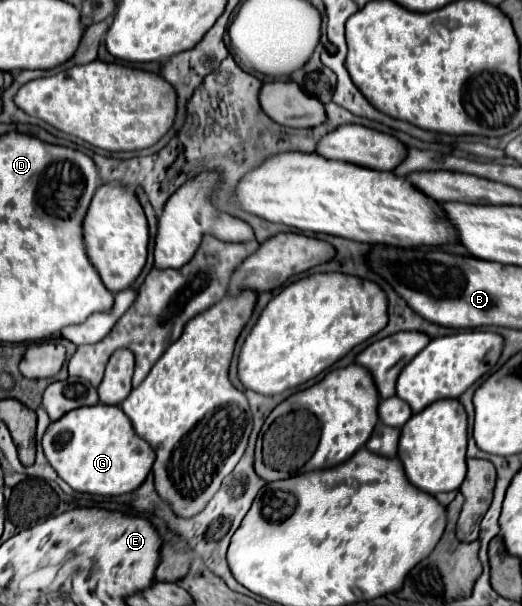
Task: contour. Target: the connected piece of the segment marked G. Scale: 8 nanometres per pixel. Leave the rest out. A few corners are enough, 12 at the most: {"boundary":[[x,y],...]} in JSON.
{"boundary":[[122,408],[72,410],[42,448],[78,492],[120,496],[156,460]]}

